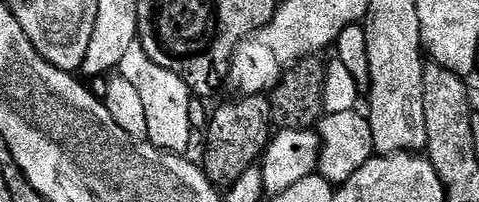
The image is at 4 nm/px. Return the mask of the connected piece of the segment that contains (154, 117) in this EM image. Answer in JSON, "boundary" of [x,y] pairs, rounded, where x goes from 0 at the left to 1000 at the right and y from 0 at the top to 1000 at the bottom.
{"boundary":[[[290,213],[280,218],[263,248],[263,277],[255,287],[246,347],[248,376],[271,391],[271,416],[288,450],[296,485],[296,515],[305,545],[305,649],[311,718],[330,728],[349,757],[390,762],[392,733],[401,718],[401,446],[363,371],[363,351],[347,351],[347,332],[330,332],[313,272]]]}

